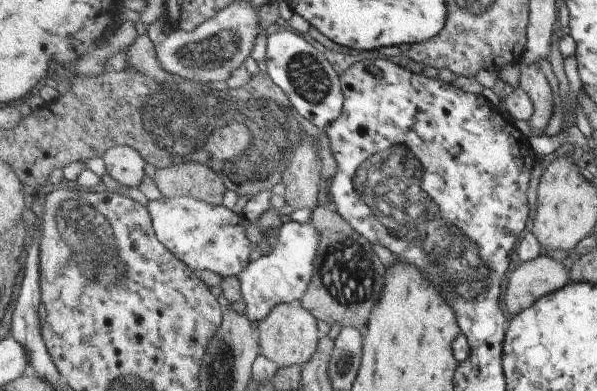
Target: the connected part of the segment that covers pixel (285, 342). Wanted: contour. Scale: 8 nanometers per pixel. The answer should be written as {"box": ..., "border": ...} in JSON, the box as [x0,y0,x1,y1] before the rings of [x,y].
{"box":[257,300,322,368],"border":[[[298,300],[296,302],[280,302],[264,320],[257,323],[257,339],[260,354],[268,360],[278,363],[278,368],[303,366],[317,352],[322,335],[318,332],[318,318],[304,307]]]}

